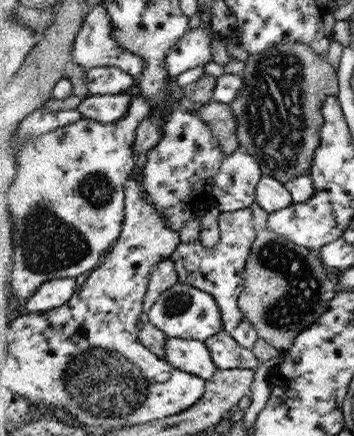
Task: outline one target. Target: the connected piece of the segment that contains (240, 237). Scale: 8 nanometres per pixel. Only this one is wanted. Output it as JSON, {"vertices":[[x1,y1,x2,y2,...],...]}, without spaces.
{"vertices":[[245,209,222,213,220,229,221,240,217,246,209,248,201,238,197,238,190,242,182,242,172,258,176,261,180,281,212,294,220,303,221,311,224,313,225,331,229,332,243,347,251,350,257,341,259,331,245,317,240,298,245,292,245,269,248,257,252,253,253,241,256,241,255,233,253,229,245,227]]}

